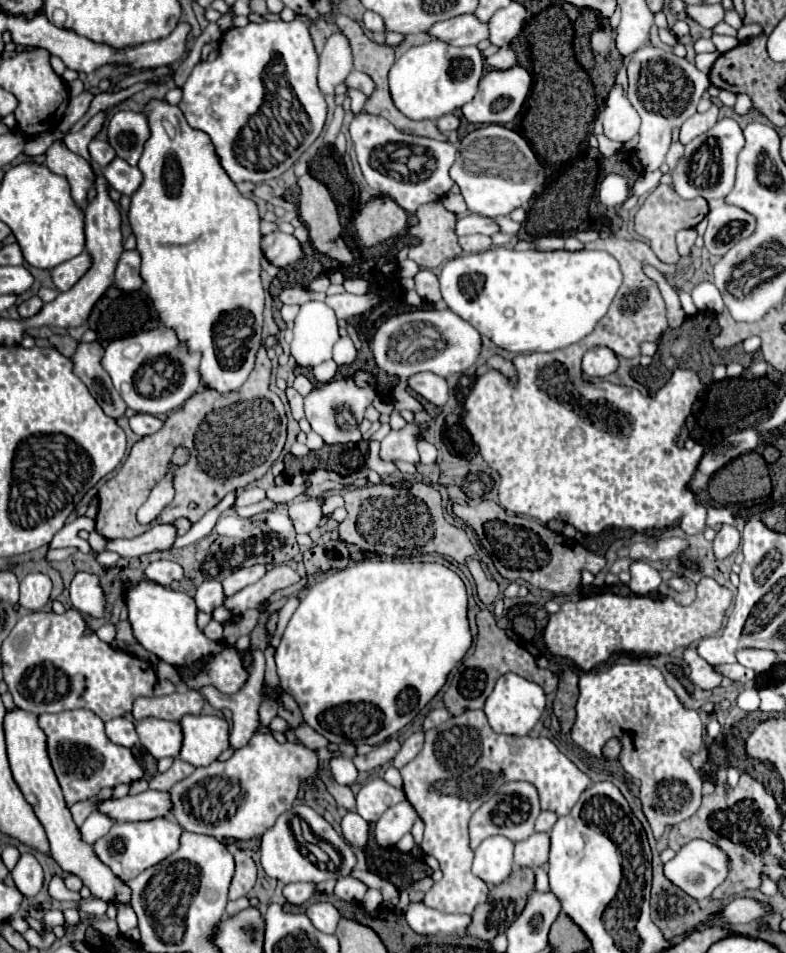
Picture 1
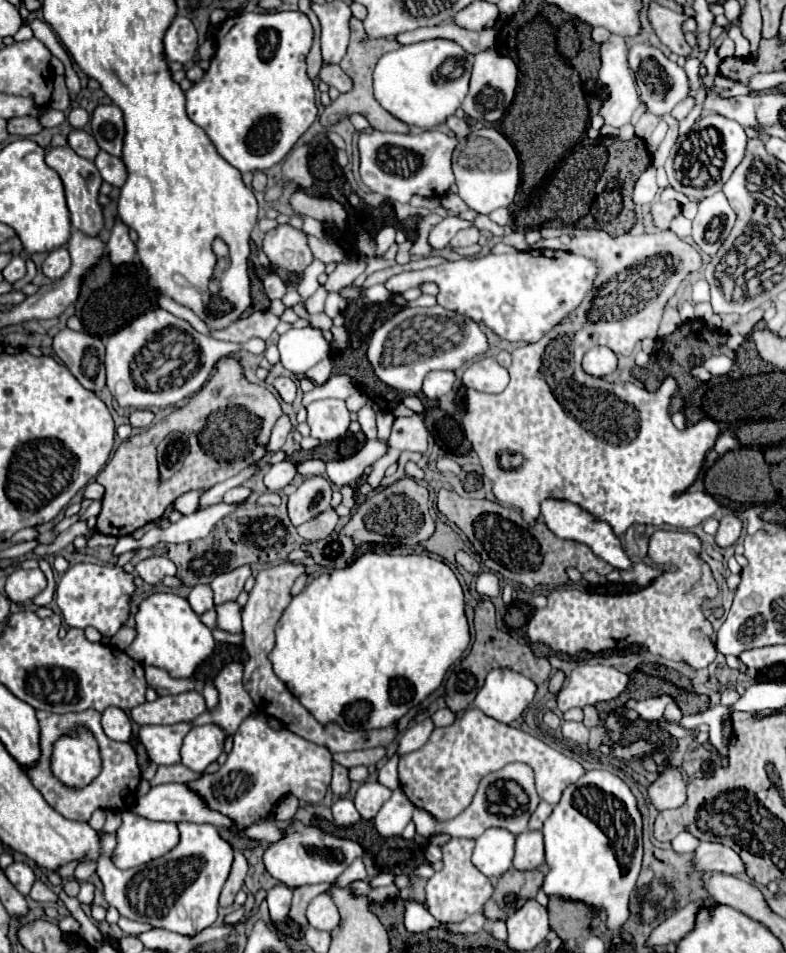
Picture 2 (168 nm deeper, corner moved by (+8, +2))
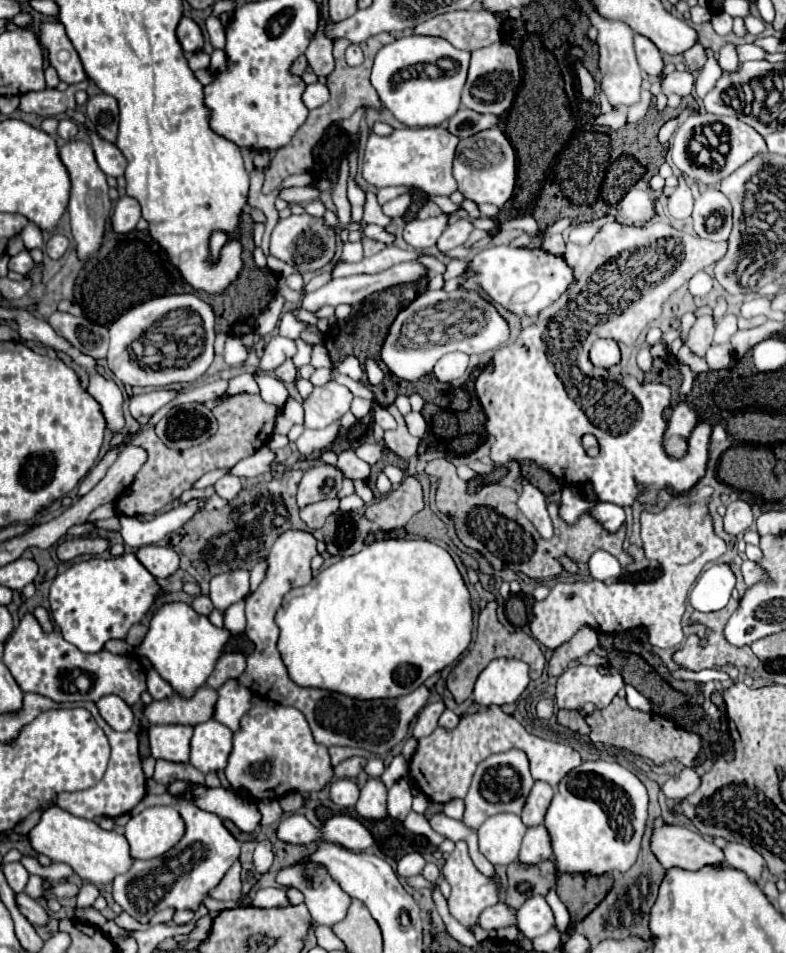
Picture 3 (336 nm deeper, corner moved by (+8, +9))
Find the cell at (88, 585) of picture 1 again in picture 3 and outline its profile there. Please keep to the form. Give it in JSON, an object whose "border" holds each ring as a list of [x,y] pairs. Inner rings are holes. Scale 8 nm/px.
{"border":[[[123,554],[117,558],[83,560],[57,574],[49,590],[49,602],[51,616],[65,640],[81,652],[99,652],[109,638],[125,638],[127,630],[149,612],[157,594],[159,586],[155,578],[135,554]]]}

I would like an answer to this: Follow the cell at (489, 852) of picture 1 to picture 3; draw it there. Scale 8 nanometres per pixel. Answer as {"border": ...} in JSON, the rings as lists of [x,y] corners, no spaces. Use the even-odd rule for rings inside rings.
{"border":[[[495,814],[487,818],[479,834],[479,852],[493,864],[493,866],[507,866],[517,860],[521,838],[527,826],[515,814]]]}

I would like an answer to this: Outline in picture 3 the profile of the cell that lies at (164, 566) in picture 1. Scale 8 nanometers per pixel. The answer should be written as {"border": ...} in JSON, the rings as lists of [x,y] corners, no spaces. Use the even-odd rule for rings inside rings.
{"border":[[[143,546],[137,550],[135,556],[155,578],[167,578],[179,568],[179,556],[173,548]]]}

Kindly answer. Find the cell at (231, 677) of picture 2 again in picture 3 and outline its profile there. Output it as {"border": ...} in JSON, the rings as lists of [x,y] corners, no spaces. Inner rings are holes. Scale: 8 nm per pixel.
{"border":[[[227,680],[219,690],[213,720],[225,724],[229,730],[239,730],[241,716],[253,706],[253,694],[239,680]]]}

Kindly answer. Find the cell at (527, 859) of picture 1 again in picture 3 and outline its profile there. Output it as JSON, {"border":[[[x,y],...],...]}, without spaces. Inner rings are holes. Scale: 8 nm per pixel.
{"border":[[[543,824],[527,828],[523,844],[521,844],[521,852],[519,852],[519,862],[539,864],[543,860],[549,860],[551,856],[553,856],[553,852],[551,852],[547,828]]]}

